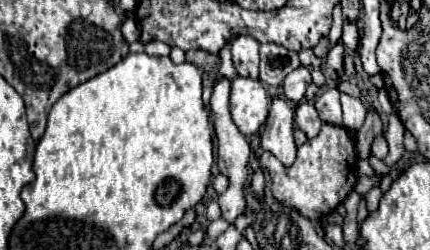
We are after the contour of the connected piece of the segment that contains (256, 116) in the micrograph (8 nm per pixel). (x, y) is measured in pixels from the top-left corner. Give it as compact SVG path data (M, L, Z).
M236 77L230 91L230 113L242 135L258 133L268 117L270 97L258 79Z

